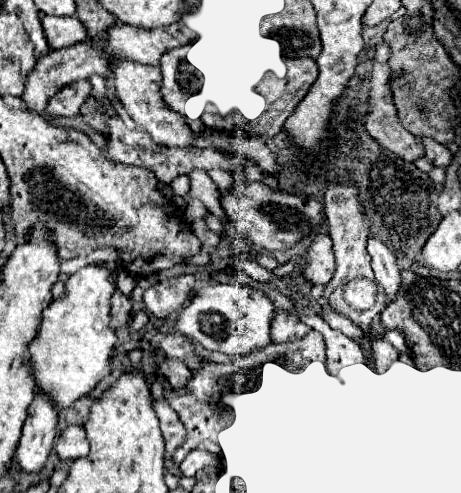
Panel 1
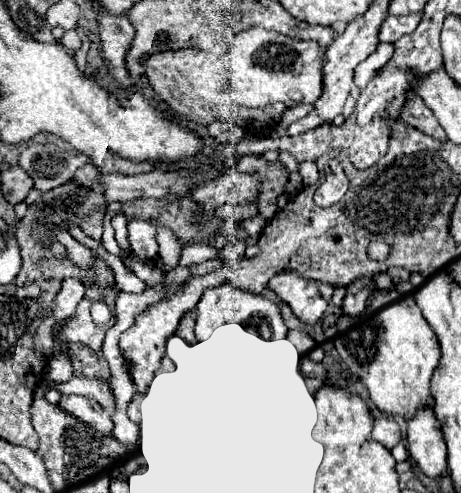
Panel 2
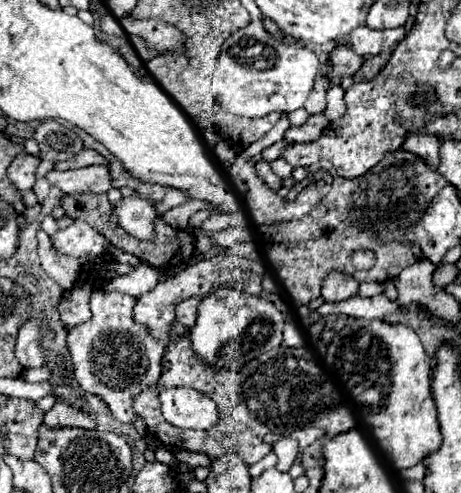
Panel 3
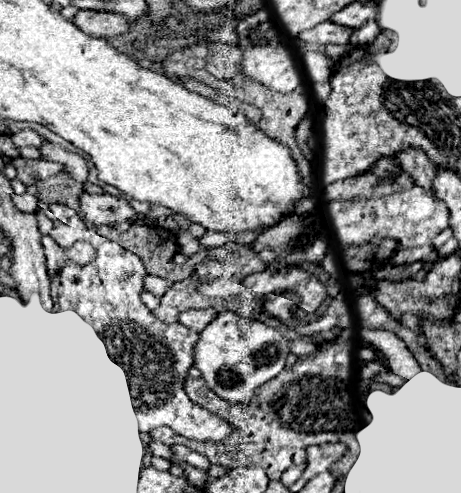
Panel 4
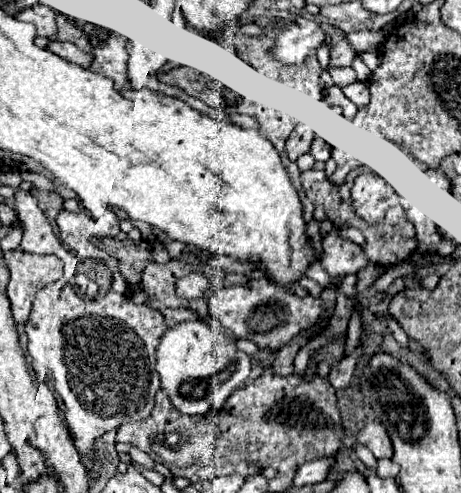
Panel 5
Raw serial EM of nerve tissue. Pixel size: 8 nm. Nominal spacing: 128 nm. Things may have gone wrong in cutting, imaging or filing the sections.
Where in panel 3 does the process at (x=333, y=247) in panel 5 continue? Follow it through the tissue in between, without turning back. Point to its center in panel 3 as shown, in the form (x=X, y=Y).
(x=339, y=287)

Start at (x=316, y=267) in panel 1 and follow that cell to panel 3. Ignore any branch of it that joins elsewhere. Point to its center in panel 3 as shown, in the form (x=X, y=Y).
(x=138, y=217)

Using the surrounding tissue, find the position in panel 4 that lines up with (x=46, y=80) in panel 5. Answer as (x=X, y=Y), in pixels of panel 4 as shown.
(x=55, y=47)

